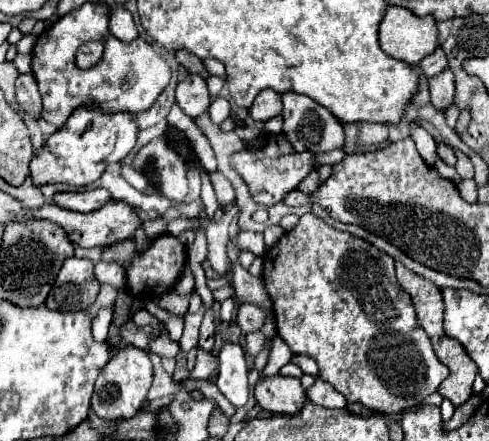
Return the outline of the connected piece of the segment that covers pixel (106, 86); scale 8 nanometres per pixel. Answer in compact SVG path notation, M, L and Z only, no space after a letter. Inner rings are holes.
M89 1L79 9L63 15L57 23L45 29L33 47L31 69L43 97L41 117L55 127L61 127L73 109L83 103L99 103L103 111L117 113L129 111L133 115L149 109L159 93L171 79L169 65L157 55L157 51L137 37L131 43L123 43L109 33L109 5L103 1ZM89 41L103 41L101 59L89 67L79 69L75 65L77 49Z

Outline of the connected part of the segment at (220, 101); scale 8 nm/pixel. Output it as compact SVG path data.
M215 97L211 107L209 107L209 115L211 115L211 121L213 123L223 123L227 117L229 117L231 109L229 109L229 101L225 97Z

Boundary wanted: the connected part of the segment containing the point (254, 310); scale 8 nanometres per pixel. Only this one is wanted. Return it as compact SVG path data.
M241 305L239 307L239 313L237 313L237 325L243 329L243 333L251 333L251 331L257 331L261 329L265 321L265 313L257 307L257 305Z

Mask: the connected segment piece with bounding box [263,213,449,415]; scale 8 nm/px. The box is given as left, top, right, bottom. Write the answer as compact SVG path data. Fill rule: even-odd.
M307 213L299 219L297 227L289 233L285 233L281 237L281 241L271 247L265 257L263 257L263 283L273 299L273 309L275 309L275 323L277 323L277 331L279 335L287 341L287 345L291 347L293 353L303 353L303 355L309 355L317 361L319 365L319 379L331 383L339 393L345 395L345 399L349 403L363 403L367 409L371 411L381 411L381 413L389 413L389 415L395 415L407 407L415 407L415 405L421 405L423 399L431 393L437 391L437 387L441 385L441 381L449 375L449 369L437 359L437 355L433 353L433 347L431 347L431 341L429 337L423 333L423 329L419 327L417 323L417 317L415 317L415 309L413 309L413 303L411 303L411 297L409 293L405 293L397 279L395 279L395 259L389 257L387 253L383 255L383 251L379 251L375 245L369 245L367 241L355 237L355 235L349 235L349 233L343 233L343 231L335 231L333 227L329 227L325 221L321 221L317 215L313 213Z

